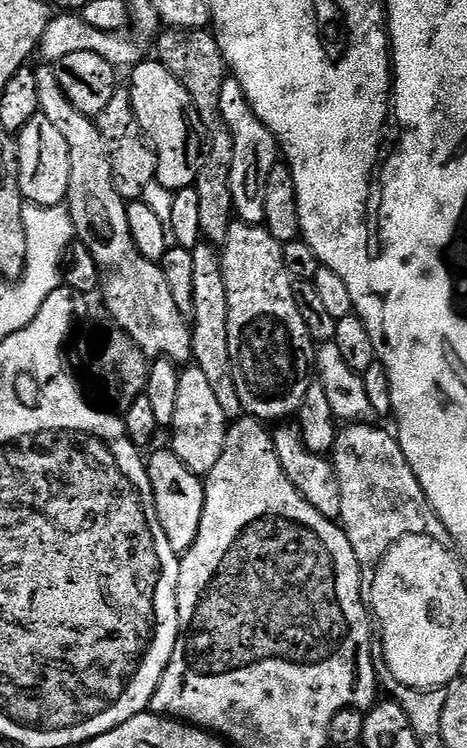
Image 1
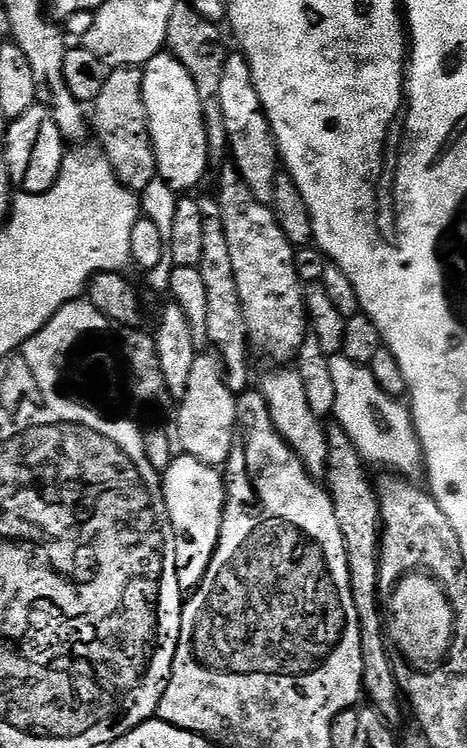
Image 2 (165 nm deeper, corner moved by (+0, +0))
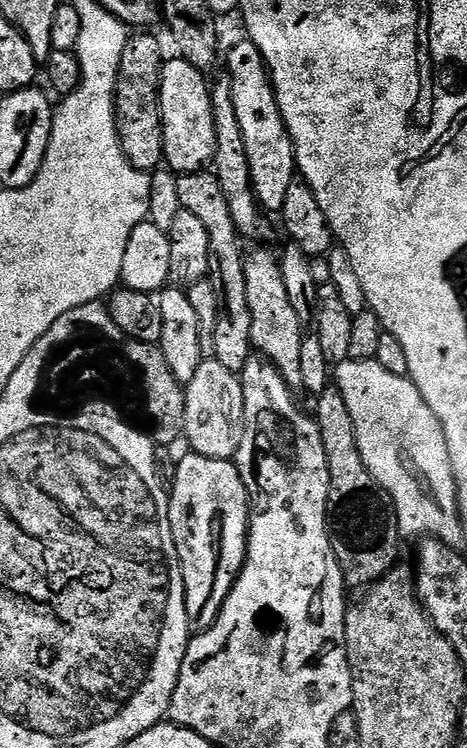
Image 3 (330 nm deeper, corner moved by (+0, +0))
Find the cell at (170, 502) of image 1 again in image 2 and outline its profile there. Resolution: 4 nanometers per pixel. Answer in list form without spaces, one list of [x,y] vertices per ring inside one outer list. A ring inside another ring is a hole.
[[[187,454],[175,457],[162,474],[166,510],[176,535],[176,565],[181,589],[195,590],[214,558],[222,534],[225,483],[219,467]]]

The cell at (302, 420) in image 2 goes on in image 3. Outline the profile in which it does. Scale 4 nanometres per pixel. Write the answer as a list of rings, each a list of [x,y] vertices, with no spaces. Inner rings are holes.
[[[256,246],[244,258],[246,274],[246,303],[250,305],[250,338],[253,349],[263,359],[269,360],[282,374],[288,387],[303,389],[302,342],[306,335],[306,321],[298,318],[294,305],[290,303],[290,290],[282,282],[280,256],[272,253],[268,246]]]

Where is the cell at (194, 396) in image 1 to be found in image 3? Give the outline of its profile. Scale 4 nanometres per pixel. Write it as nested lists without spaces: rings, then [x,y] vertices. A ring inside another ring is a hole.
[[[204,360],[194,378],[184,389],[186,422],[184,435],[188,437],[193,453],[215,460],[232,460],[242,446],[244,437],[244,399],[240,377],[226,370],[222,362]]]

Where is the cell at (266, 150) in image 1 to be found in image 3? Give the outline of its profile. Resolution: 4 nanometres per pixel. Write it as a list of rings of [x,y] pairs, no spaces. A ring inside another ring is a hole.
[[[241,38],[229,52],[227,49],[226,64],[227,60],[226,74],[232,81],[234,110],[237,111],[238,122],[242,125],[242,138],[246,142],[246,154],[250,158],[250,178],[256,200],[265,213],[279,214],[290,186],[298,179],[298,169],[296,151],[282,118],[282,110],[278,106],[268,63],[262,58],[262,50],[258,50],[258,46],[254,46],[254,42],[247,38]]]

